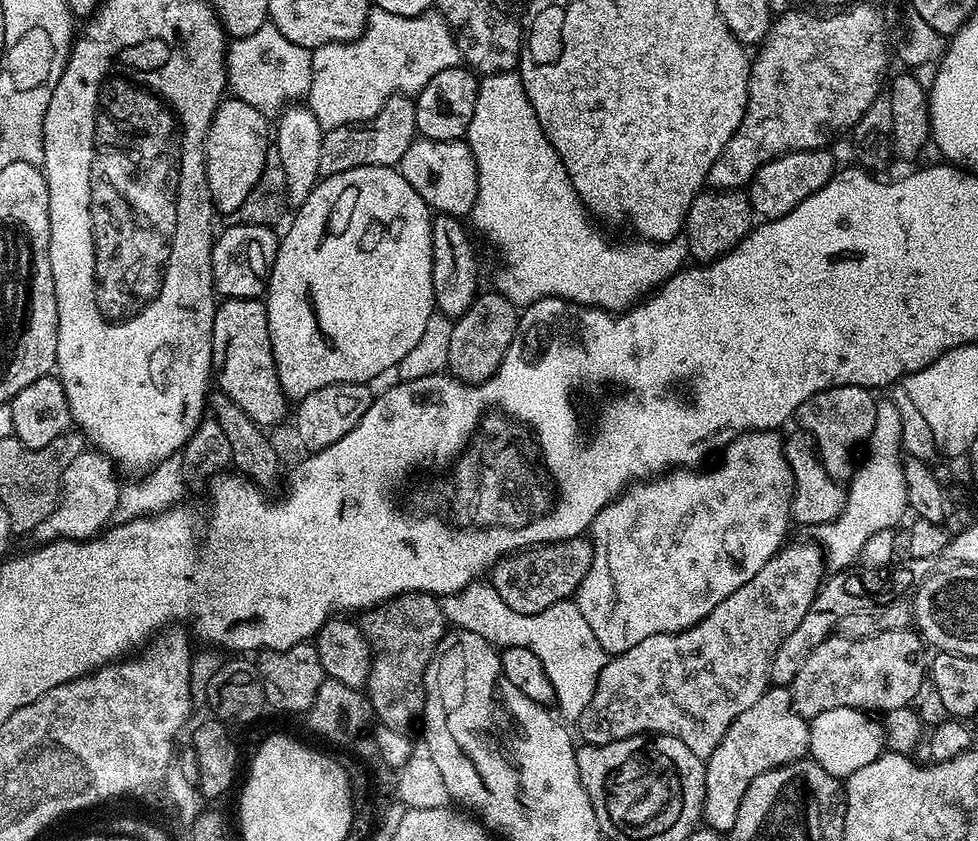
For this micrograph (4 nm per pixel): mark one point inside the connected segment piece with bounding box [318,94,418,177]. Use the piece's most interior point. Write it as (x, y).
(381, 141)

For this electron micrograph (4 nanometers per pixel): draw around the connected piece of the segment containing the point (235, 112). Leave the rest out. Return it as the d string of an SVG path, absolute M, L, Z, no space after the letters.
M225 98L216 108L214 118L208 127L208 137L204 143L204 165L208 175L208 193L213 209L227 214L238 210L246 202L246 194L254 190L262 170L266 166L266 154L270 147L269 117L264 116L254 106L235 98Z

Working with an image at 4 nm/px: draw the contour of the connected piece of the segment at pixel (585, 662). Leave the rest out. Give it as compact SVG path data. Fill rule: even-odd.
M477 582L466 586L461 592L455 592L452 596L443 597L440 605L444 611L444 619L449 625L478 634L500 650L522 646L533 654L538 654L538 662L542 662L546 678L550 678L550 686L554 686L556 695L554 704L555 707L560 707L559 715L565 721L579 721L582 710L586 710L590 698L594 698L594 686L598 686L598 676L602 674L606 653L598 638L594 638L594 630L590 630L586 618L582 618L582 610L578 610L575 599L546 604L539 610L521 610L519 607L502 602L502 598L498 598L491 583Z

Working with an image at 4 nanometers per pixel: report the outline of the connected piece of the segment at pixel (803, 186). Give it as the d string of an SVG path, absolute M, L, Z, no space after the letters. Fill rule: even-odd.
M828 148L787 152L785 156L763 164L746 186L746 195L753 213L764 220L777 220L790 214L798 202L822 190L822 186L826 186L826 182L830 182L830 178L838 171L838 163L830 153Z

